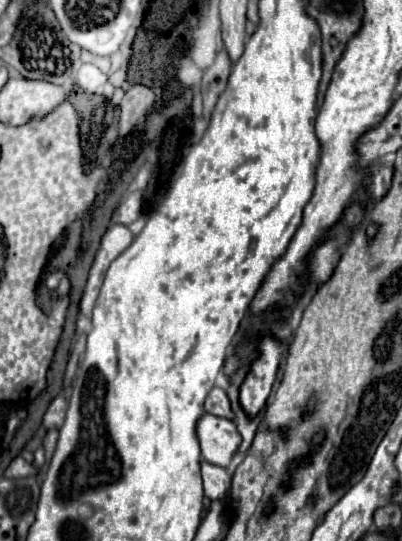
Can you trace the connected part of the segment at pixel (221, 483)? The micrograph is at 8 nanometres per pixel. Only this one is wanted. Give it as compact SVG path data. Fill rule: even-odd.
M206 460L200 462L200 470L202 470L202 484L204 484L204 494L210 500L216 498L224 498L230 490L230 476L224 472L224 468L214 466Z

